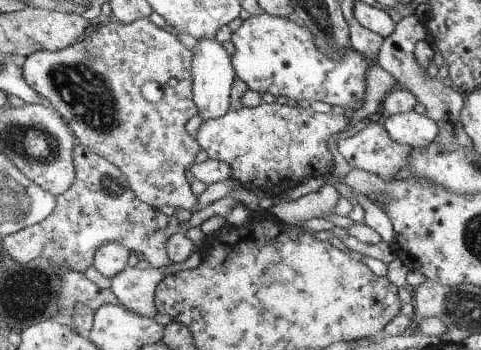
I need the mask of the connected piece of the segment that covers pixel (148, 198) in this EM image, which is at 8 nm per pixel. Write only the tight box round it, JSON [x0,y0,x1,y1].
[22,18,201,212]

